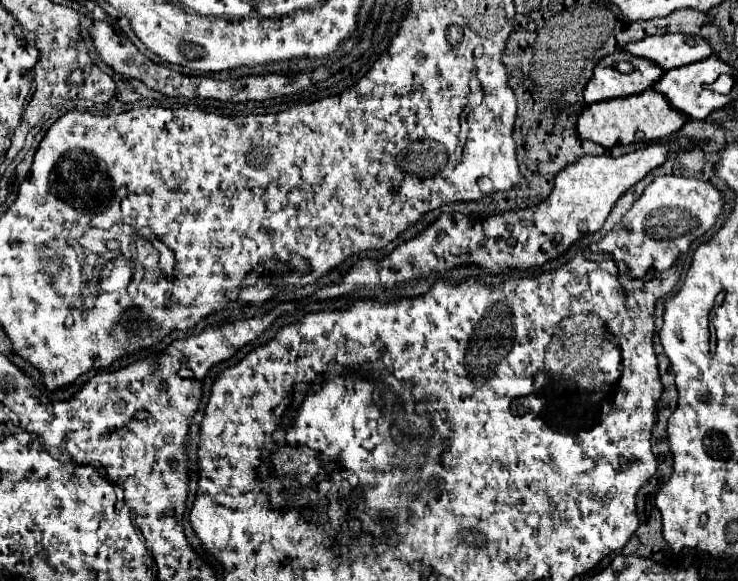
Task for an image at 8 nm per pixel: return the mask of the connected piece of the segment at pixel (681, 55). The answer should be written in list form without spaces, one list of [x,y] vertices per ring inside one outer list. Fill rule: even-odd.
[[[667,33],[667,35],[653,35],[641,41],[631,41],[621,47],[623,51],[653,61],[663,71],[677,69],[695,61],[703,61],[711,55],[711,47],[705,39],[697,35],[683,35],[683,33]]]

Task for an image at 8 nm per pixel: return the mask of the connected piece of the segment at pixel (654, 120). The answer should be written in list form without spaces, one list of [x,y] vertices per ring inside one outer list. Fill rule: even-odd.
[[[645,89],[643,93],[637,93],[637,95],[607,99],[607,101],[599,101],[599,103],[583,107],[577,115],[575,135],[579,139],[587,139],[587,141],[593,141],[597,145],[611,149],[615,145],[649,143],[649,141],[665,139],[671,133],[679,131],[685,121],[687,117],[671,109],[671,105],[665,101],[663,95],[653,93],[651,89]]]

